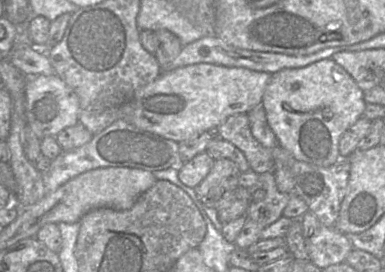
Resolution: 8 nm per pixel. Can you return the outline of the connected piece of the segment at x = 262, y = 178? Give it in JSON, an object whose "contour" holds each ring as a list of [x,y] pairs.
{"contour":[[[273,172],[260,174],[257,182],[248,190],[250,203],[245,216],[264,228],[282,216],[292,196],[278,190]]]}

